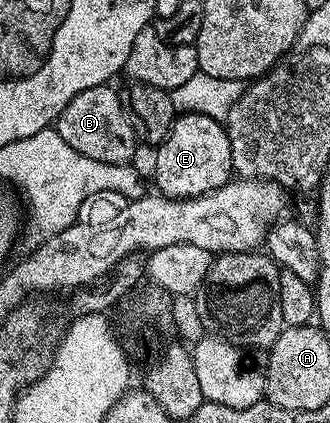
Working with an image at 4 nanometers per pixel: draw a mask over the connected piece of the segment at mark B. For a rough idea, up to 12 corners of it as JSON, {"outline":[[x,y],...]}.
{"outline":[[112,88],[76,93],[56,130],[76,153],[129,164],[136,132]]}

